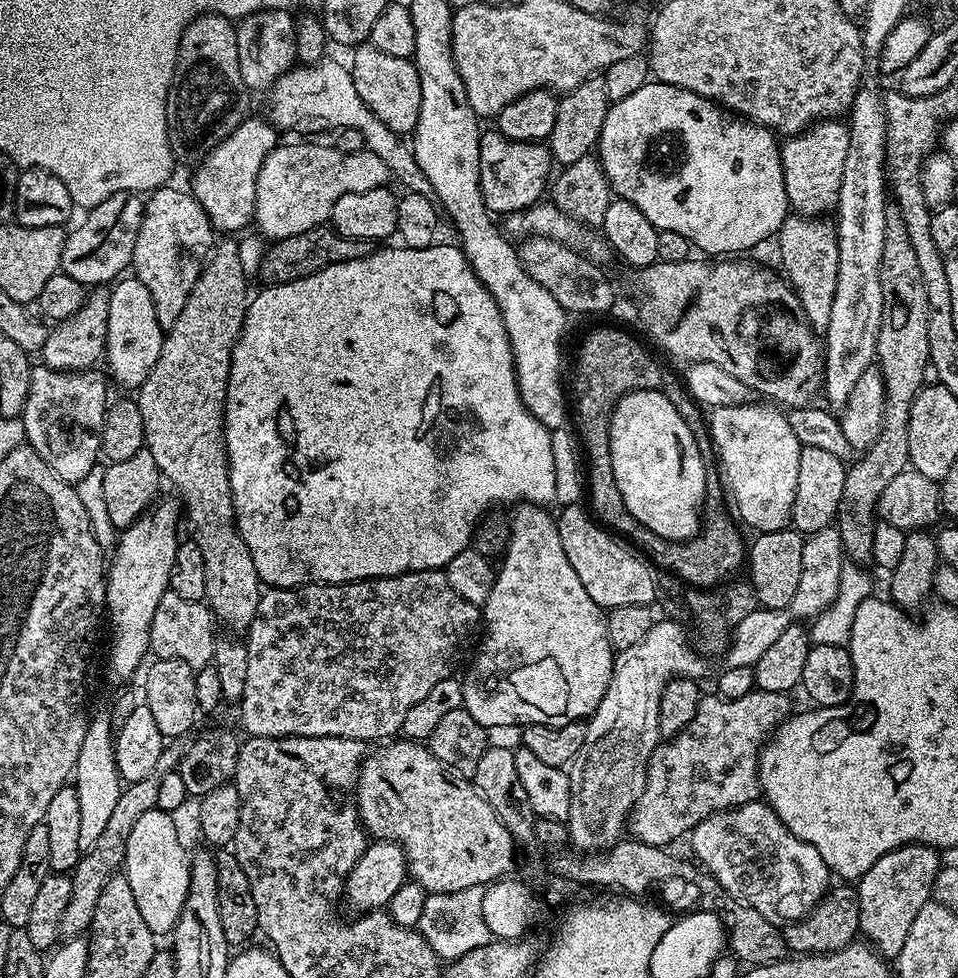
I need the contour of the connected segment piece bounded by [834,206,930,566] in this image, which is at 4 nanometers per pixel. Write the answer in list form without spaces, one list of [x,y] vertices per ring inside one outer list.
[[[890,206],[886,210],[886,238],[882,241],[880,281],[882,282],[882,322],[876,339],[875,363],[884,379],[884,422],[878,438],[869,446],[868,451],[863,453],[847,469],[846,482],[842,486],[842,502],[838,506],[834,521],[834,526],[840,531],[840,541],[847,559],[851,563],[861,566],[867,565],[872,558],[874,530],[878,523],[882,490],[886,490],[886,486],[890,486],[890,481],[898,478],[898,474],[902,474],[909,467],[908,423],[910,422],[910,408],[914,398],[926,383],[924,375],[929,375],[930,372],[928,339],[926,338],[926,330],[928,329],[926,286],[922,282],[922,270],[918,270],[918,258],[914,254],[914,246],[910,242],[910,233],[906,230],[906,222],[902,222],[902,214],[895,206]]]

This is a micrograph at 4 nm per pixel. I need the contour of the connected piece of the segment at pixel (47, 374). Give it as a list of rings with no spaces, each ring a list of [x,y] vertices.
[[[47,366],[33,367],[30,390],[26,394],[24,403],[22,419],[27,447],[34,449],[48,463],[50,470],[58,474],[58,478],[62,478],[67,484],[73,486],[90,474],[91,468],[98,464],[102,456],[100,431],[104,412],[110,403],[110,395],[108,396],[109,381],[103,375],[100,377],[98,373],[99,371],[96,370],[59,372]]]

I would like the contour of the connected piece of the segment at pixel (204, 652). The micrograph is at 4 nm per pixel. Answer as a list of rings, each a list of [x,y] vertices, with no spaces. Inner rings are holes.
[[[169,590],[158,602],[158,610],[154,610],[148,647],[157,660],[181,660],[186,662],[186,666],[199,670],[213,663],[218,641],[216,628],[218,629],[217,621],[207,603],[187,600]]]

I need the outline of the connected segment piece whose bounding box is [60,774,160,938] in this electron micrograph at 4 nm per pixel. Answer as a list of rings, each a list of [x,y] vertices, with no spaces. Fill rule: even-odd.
[[[153,774],[133,784],[123,785],[118,802],[114,806],[114,811],[110,813],[102,834],[98,834],[98,839],[81,855],[76,867],[70,873],[72,889],[70,902],[62,914],[61,937],[80,938],[91,929],[94,906],[98,906],[98,894],[102,894],[102,890],[106,890],[106,886],[113,883],[114,877],[121,871],[126,858],[126,842],[130,839],[130,830],[134,830],[134,822],[138,822],[138,818],[142,818],[146,810],[156,807],[159,781],[160,776]]]

